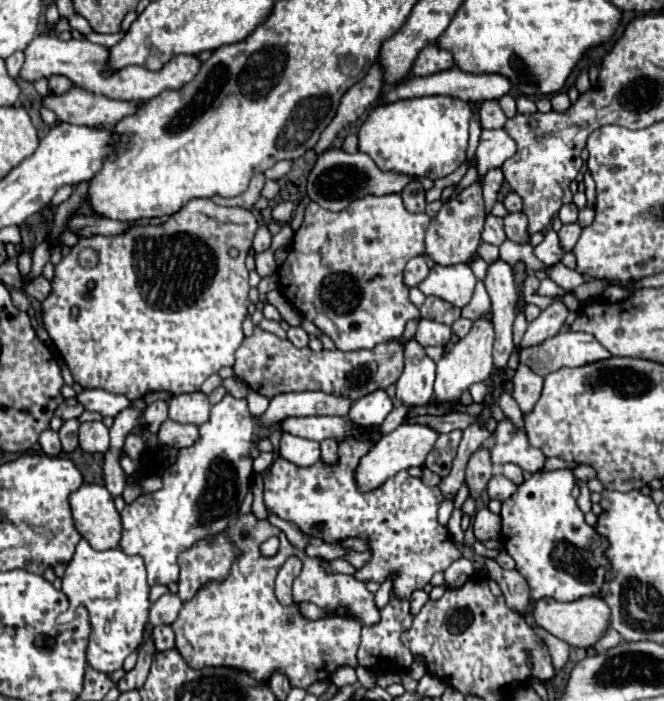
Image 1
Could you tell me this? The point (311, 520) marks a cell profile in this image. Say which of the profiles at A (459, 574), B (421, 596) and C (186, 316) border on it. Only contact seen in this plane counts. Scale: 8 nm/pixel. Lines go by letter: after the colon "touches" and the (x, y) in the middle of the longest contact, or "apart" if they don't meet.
A: touches (451, 564)
B: touches (413, 591)
C: apart

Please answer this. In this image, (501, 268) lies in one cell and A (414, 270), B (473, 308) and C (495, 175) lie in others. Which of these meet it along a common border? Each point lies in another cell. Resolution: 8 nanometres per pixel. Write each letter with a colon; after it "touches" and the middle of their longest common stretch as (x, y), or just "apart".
A: apart
B: touches (489, 298)
C: apart

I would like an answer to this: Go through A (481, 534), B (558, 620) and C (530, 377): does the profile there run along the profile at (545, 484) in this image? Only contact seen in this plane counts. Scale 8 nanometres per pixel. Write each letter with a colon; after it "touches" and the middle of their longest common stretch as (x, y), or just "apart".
A: touches (500, 526)
B: touches (565, 601)
C: apart

